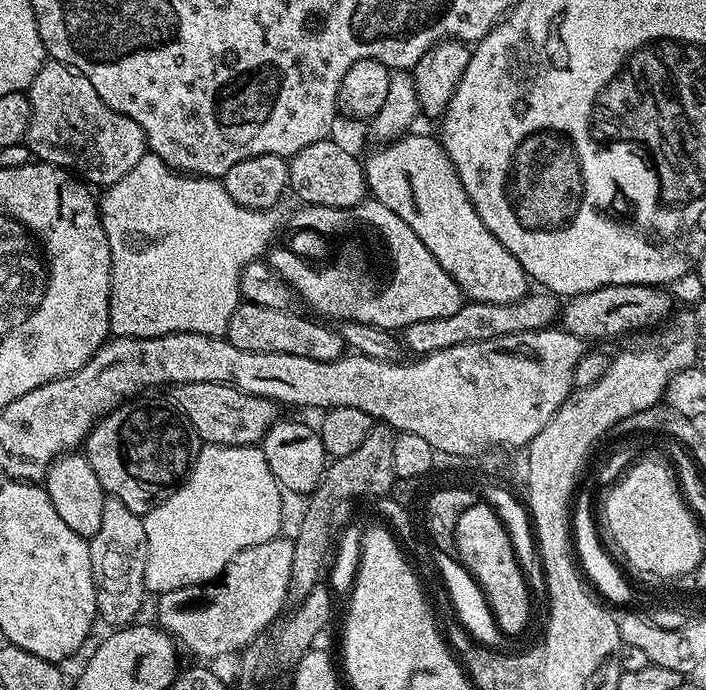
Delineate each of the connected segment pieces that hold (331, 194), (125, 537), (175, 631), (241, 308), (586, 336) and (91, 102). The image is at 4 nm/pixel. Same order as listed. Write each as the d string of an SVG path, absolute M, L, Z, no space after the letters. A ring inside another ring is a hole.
M336 138L319 140L314 142L314 146L306 146L299 154L291 157L288 166L288 182L291 191L296 191L301 196L305 205L313 204L314 206L334 206L335 208L349 208L358 206L364 200L369 199L368 180L364 176L364 165L361 157L356 157L348 148L343 148L336 141Z
M115 498L105 499L102 510L102 527L88 540L90 566L96 591L96 615L101 621L112 624L113 629L123 628L135 621L144 604L146 589L146 562L148 543L144 517L134 514L126 502Z
M277 538L270 542L262 542L258 546L250 546L238 554L234 554L231 562L224 567L215 582L191 584L178 590L170 590L159 597L156 604L156 616L159 627L163 628L181 649L202 656L205 661L220 654L239 653L261 632L271 629L277 623L284 604L289 603L288 587L290 586L290 566L294 562L294 546L292 540Z
M241 302L234 314L230 314L226 339L238 346L238 350L298 354L298 358L314 358L314 362L339 360L346 352L346 345L339 331L311 315L308 316L299 316L296 310L274 310L270 306Z
M615 284L598 290L569 296L563 301L559 323L563 331L574 334L586 342L612 340L624 336L635 328L652 328L672 312L674 301L667 287L654 284Z
M51 58L45 59L43 66L26 92L32 113L26 143L28 151L37 161L53 164L59 168L67 168L77 177L83 178L89 185L107 186L126 178L134 166L143 159L148 151L148 140L144 136L142 126L130 118L126 118L118 110L106 106L102 98L98 98L98 90L90 86L90 78L86 78L76 68Z

